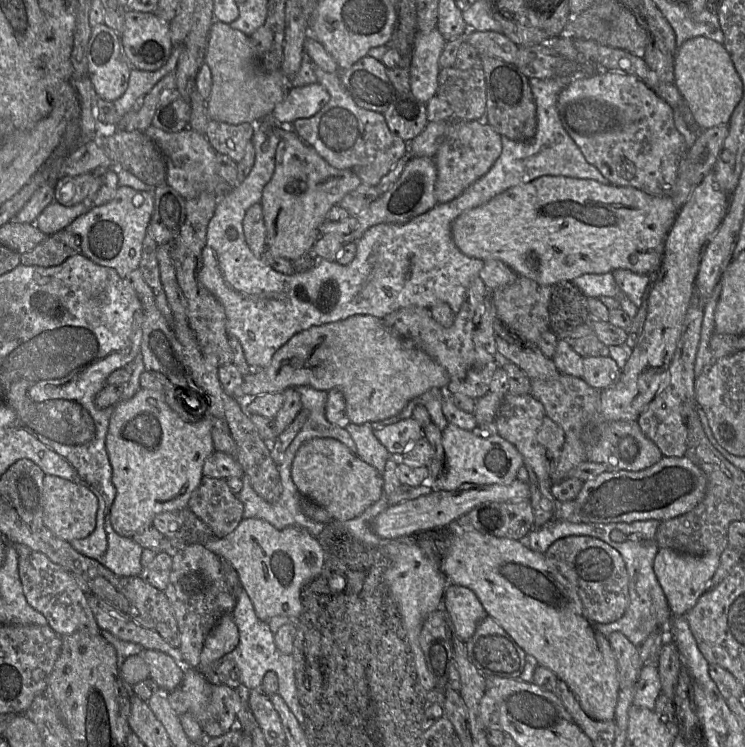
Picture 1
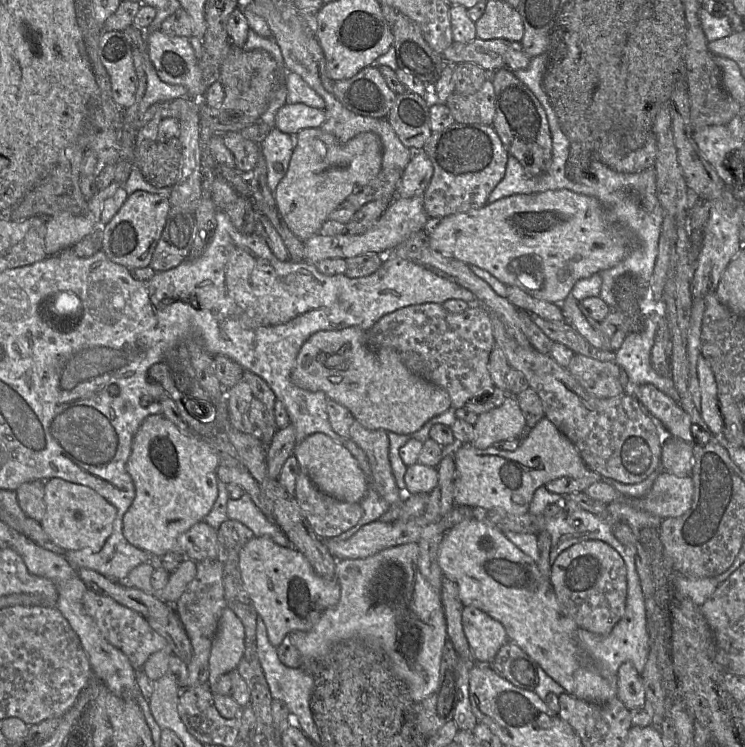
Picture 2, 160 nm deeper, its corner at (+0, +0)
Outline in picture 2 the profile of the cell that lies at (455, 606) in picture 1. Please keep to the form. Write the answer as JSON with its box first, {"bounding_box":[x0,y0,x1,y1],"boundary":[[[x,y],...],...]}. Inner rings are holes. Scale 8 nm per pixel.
{"bounding_box":[461,606,509,664],"boundary":[[[464,606],[461,615],[463,632],[477,664],[489,664],[509,640],[501,623],[473,606]]]}

